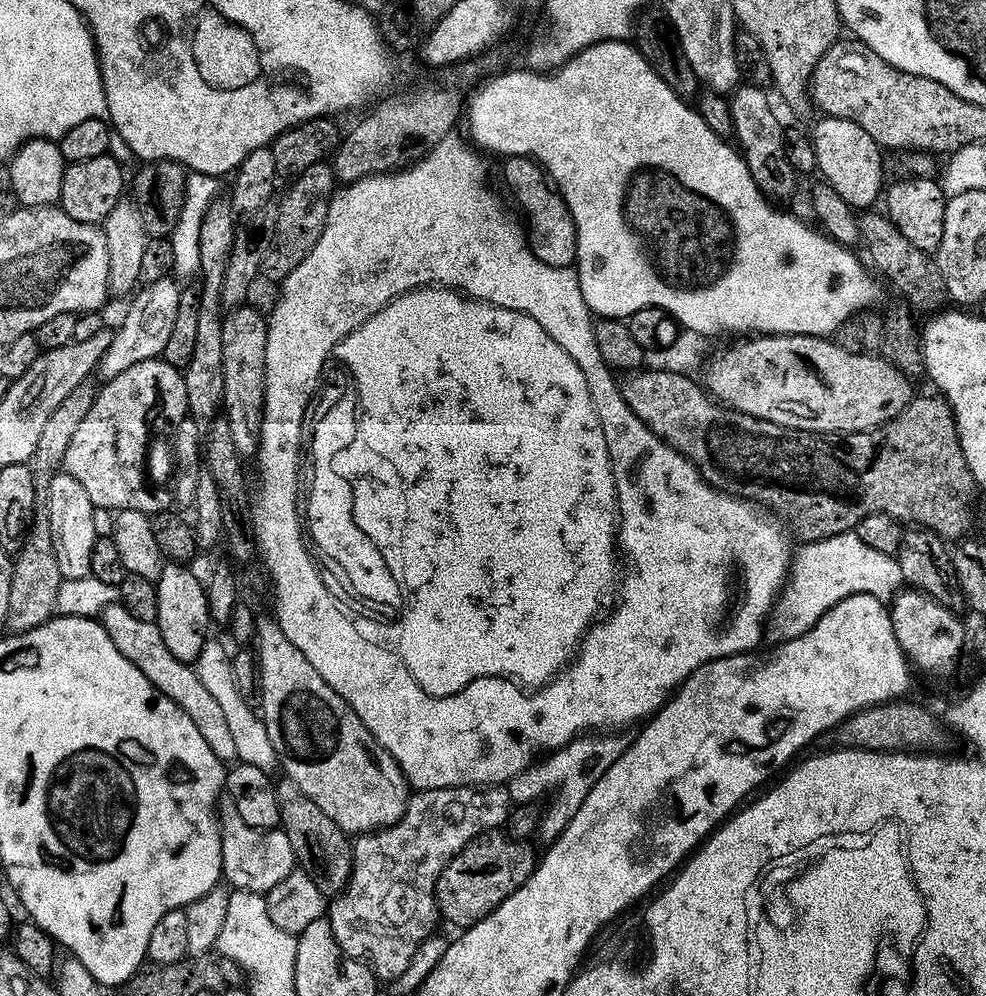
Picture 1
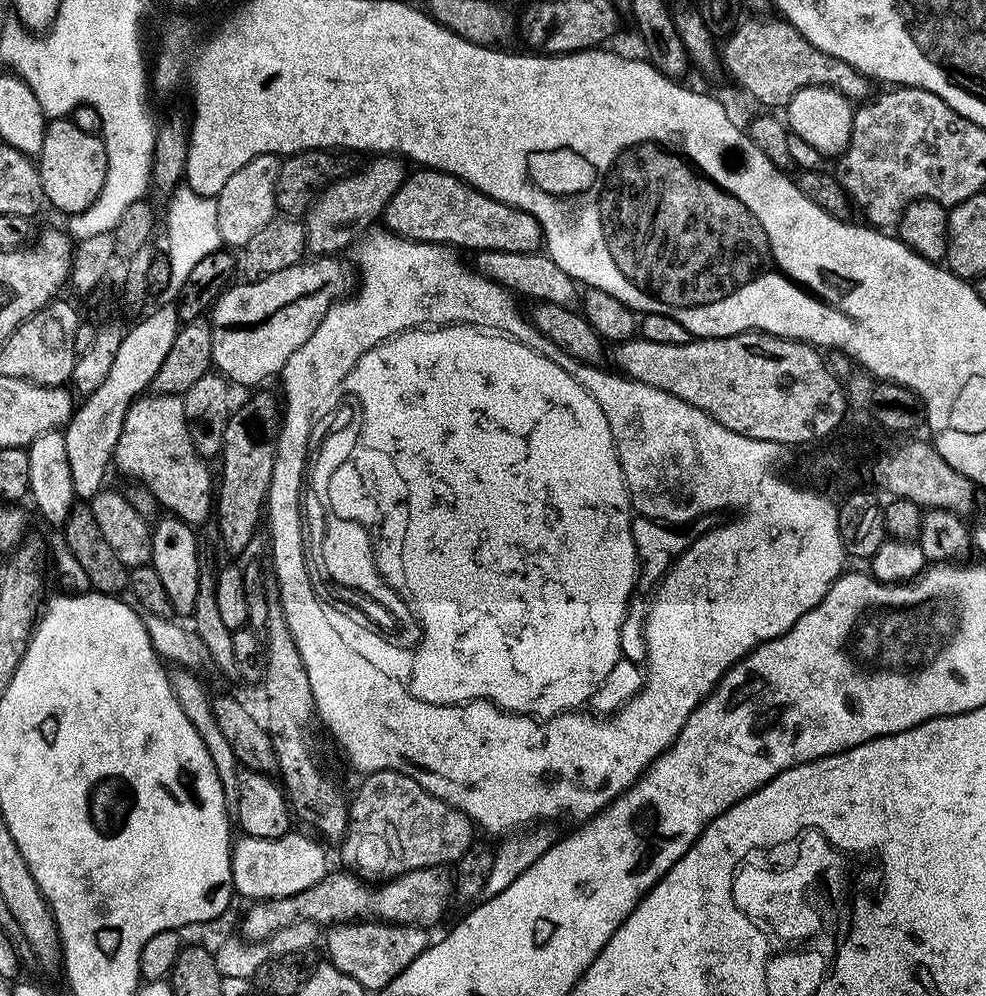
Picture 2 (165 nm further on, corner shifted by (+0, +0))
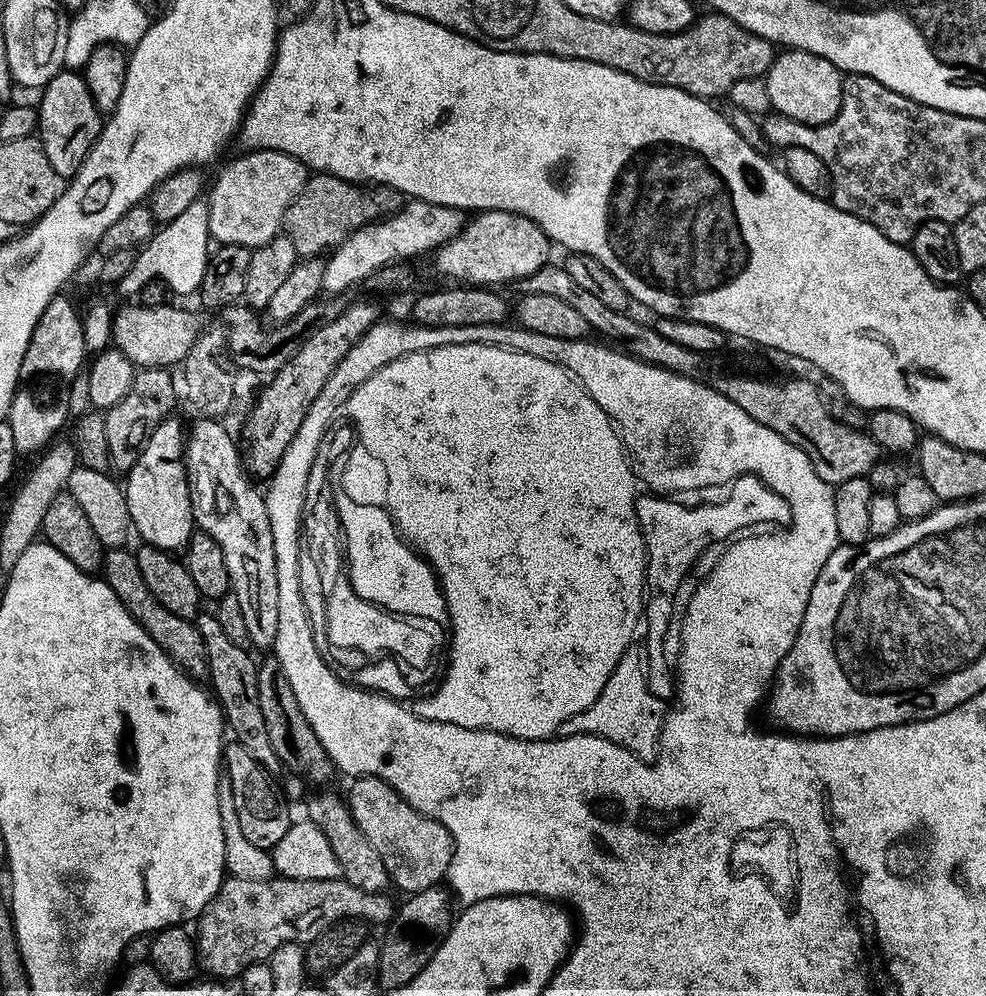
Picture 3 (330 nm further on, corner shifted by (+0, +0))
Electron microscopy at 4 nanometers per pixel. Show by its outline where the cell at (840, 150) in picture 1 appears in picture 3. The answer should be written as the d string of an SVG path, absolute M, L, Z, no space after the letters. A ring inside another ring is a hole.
M801 48L784 50L773 59L762 79L766 94L770 94L773 113L803 124L825 124L838 114L844 101L845 73L818 54L803 52Z

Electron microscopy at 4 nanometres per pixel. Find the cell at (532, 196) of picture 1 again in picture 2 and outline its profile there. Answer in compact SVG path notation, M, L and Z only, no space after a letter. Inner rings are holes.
M426 167L412 171L405 175L402 186L398 186L398 194L394 194L394 198L390 198L390 202L384 207L383 227L395 236L417 240L420 244L451 246L456 250L476 248L477 253L541 251L544 231L540 229L539 222L530 214L482 194L474 186L470 186L465 180L459 180L456 176Z

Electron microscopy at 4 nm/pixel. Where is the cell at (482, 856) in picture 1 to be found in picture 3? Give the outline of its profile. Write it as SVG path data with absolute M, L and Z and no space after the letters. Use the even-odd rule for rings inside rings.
M228 876L214 898L204 907L195 921L194 939L196 954L201 969L209 972L209 977L239 977L242 970L251 964L267 961L283 944L303 944L307 946L312 940L323 934L327 928L333 928L344 920L360 920L369 926L387 925L394 915L394 903L384 892L367 892L350 886L342 878L339 880L247 880L237 876Z

